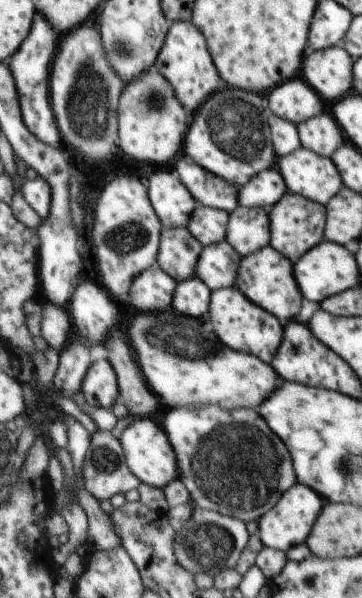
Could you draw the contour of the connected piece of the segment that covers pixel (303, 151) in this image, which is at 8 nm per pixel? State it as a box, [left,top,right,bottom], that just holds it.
[276,146,344,205]

